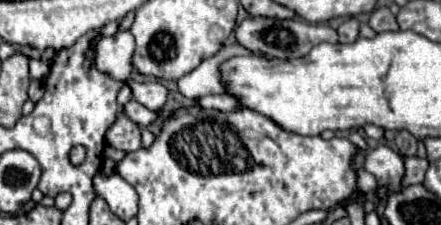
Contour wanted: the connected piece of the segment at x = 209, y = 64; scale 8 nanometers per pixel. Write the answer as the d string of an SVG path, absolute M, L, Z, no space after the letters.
M239 43L225 45L217 55L205 59L195 71L181 77L177 81L179 91L189 99L227 93L227 87L223 87L223 79L219 79L219 63L223 63L223 59L231 59L231 55L255 55L255 53L247 51L245 47L239 47Z

